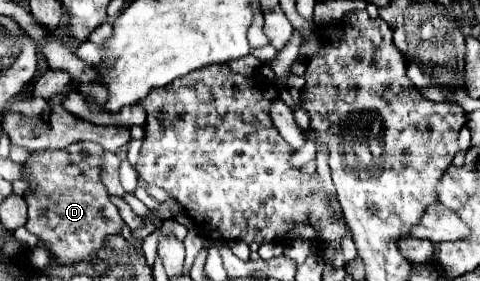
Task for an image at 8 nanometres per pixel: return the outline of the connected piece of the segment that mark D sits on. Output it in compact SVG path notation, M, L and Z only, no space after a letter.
M85 141L85 143L73 143L63 151L37 151L25 163L25 171L29 175L27 181L35 187L35 195L27 197L29 221L25 227L43 241L43 245L59 259L59 263L73 263L87 259L105 245L107 235L115 235L121 231L123 219L119 217L117 207L111 203L107 189L99 181L101 161L103 161L103 147Z

